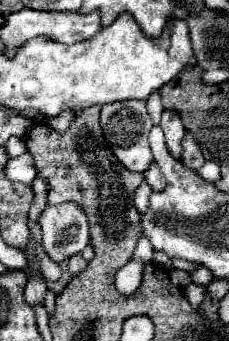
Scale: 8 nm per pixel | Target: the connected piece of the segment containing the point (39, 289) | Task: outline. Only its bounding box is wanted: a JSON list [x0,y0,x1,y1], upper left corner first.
[25,273,47,307]

